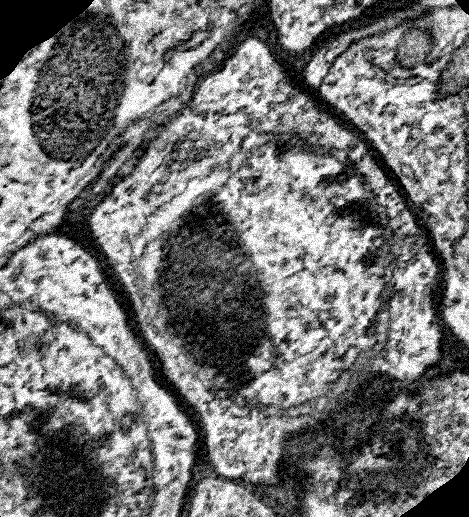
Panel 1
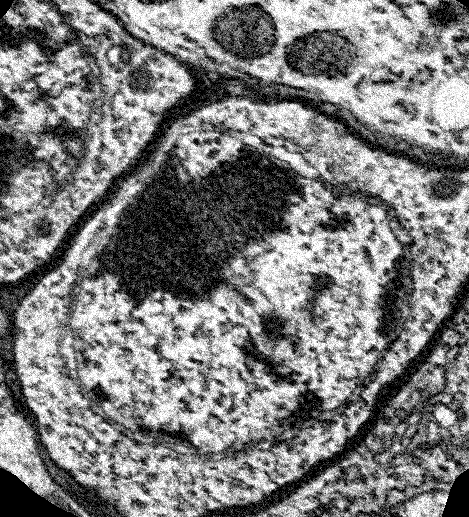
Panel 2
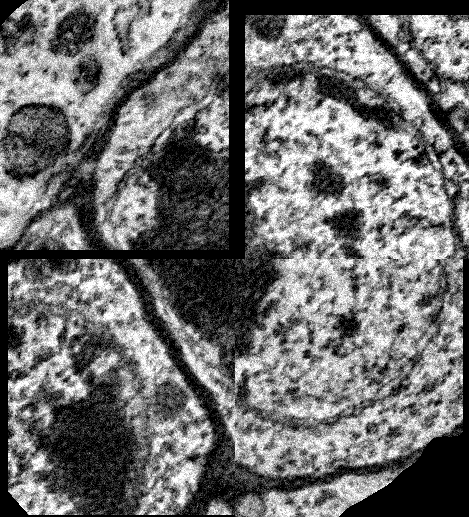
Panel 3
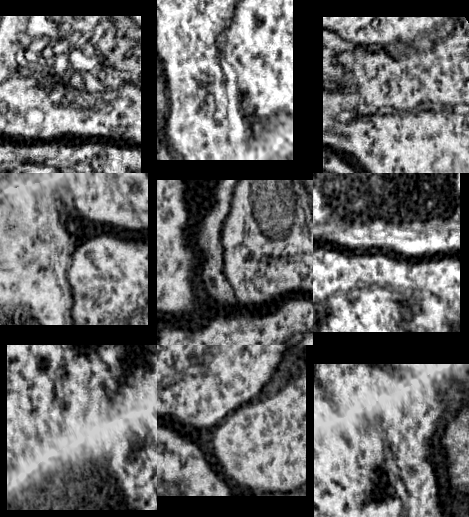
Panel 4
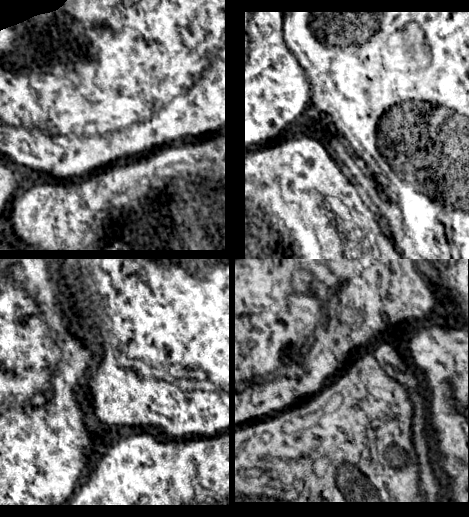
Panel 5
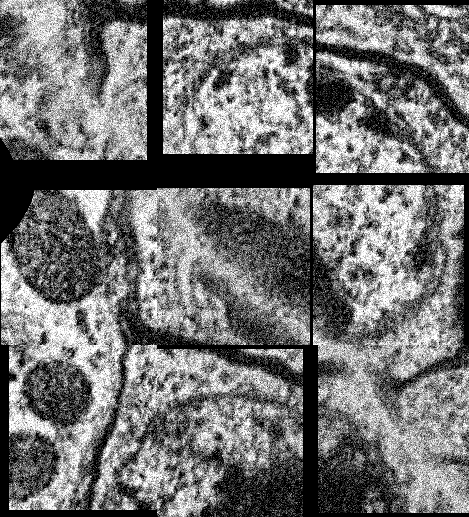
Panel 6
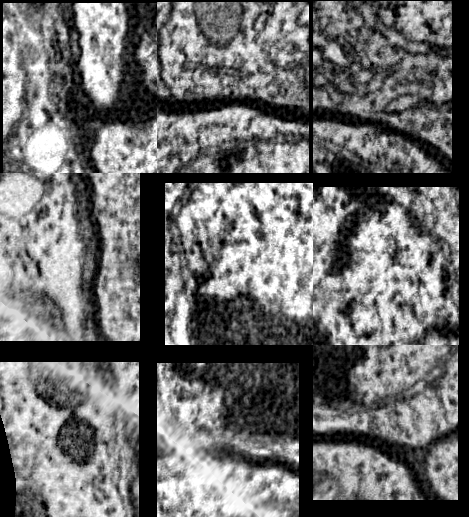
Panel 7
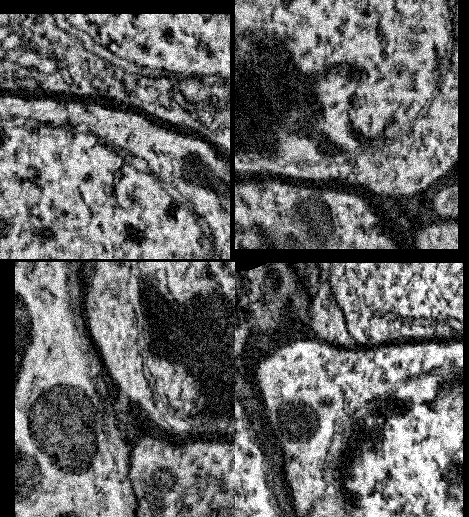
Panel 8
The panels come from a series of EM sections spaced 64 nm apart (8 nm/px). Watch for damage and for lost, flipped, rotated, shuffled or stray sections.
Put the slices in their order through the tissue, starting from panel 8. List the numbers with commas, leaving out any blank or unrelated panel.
8, 3, 2, 7, 4, 6, 1, 5

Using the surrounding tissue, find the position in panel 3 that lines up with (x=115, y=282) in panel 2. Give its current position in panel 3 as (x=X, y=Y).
(x=237, y=349)

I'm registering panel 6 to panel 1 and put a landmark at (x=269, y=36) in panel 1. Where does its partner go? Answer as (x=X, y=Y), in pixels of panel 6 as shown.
(x=126, y=18)

